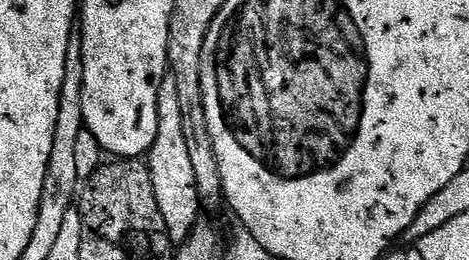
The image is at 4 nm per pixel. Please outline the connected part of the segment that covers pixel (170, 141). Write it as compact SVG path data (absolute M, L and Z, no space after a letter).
M171 76L165 77L158 92L158 136L154 136L154 144L148 150L146 165L154 184L154 196L158 196L158 208L162 208L162 216L166 220L168 234L173 243L186 241L196 223L201 221L202 207L198 188L194 184L193 161L190 160L190 151L186 148L186 132L182 132L178 84Z

